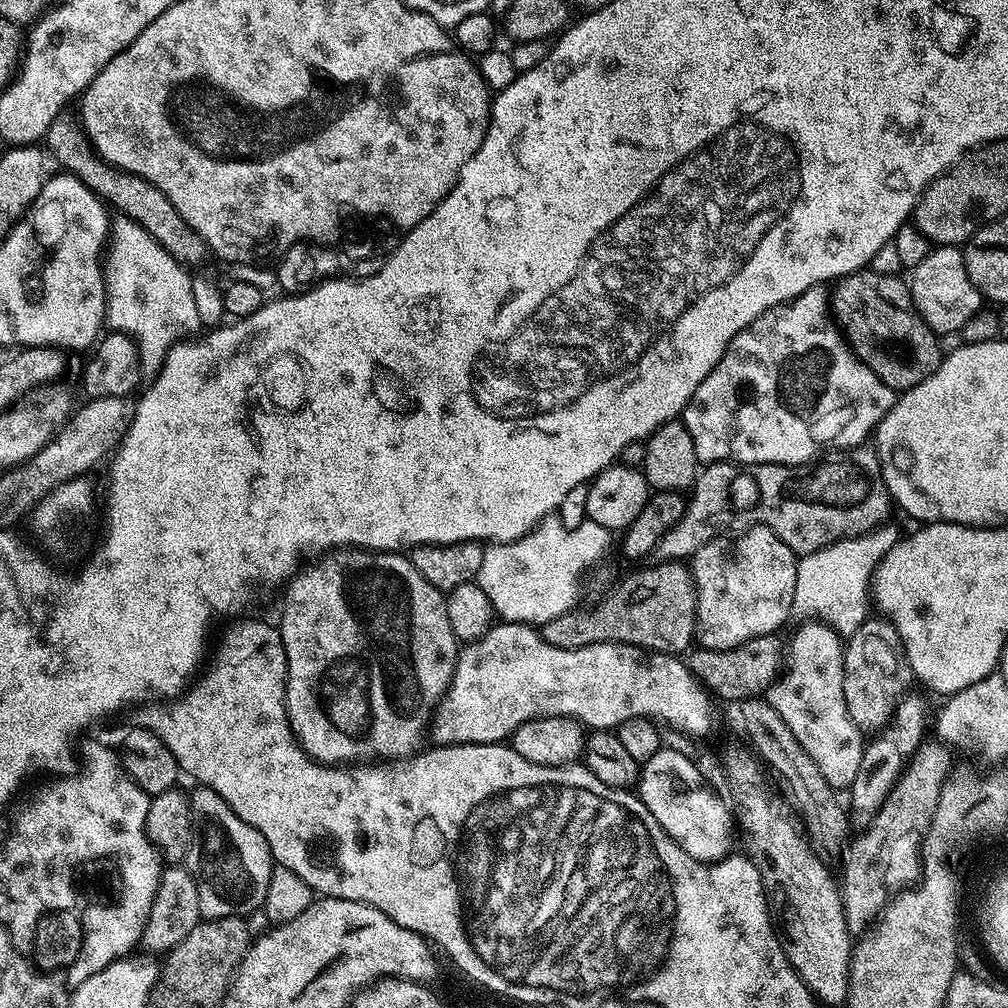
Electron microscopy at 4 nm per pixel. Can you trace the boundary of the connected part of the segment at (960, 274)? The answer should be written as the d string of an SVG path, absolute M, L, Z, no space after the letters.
M936 246L928 251L926 258L911 269L910 287L912 300L920 316L937 334L959 332L970 318L974 318L985 307L985 297L974 286L966 270L963 251L956 246Z

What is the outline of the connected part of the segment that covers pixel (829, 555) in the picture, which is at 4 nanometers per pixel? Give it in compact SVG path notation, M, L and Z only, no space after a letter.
M885 522L864 536L851 536L822 550L800 556L796 561L792 611L800 618L819 618L847 638L869 619L868 600L874 596L874 577L885 554L902 539L902 532Z

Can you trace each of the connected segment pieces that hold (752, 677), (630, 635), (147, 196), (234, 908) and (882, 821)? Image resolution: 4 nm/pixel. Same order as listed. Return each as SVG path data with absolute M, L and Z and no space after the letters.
M779 635L759 636L758 638L750 638L750 642L742 642L738 646L734 646L730 650L710 650L699 646L693 647L687 653L686 663L692 675L708 689L709 693L721 696L724 700L733 700L739 702L748 700L752 696L760 696L767 693L768 687L772 685L778 673L782 668L782 640Z
M668 560L665 564L641 567L641 572L625 578L616 584L597 604L577 606L550 618L542 626L546 642L559 648L581 648L595 644L632 644L635 648L646 648L649 652L684 654L693 647L696 634L696 579L691 567L679 560Z
M57 122L49 130L47 139L52 140L52 152L56 155L56 160L61 164L65 173L76 176L85 184L96 196L104 201L105 205L117 208L131 223L142 226L154 239L161 244L165 250L174 257L178 263L185 266L200 264L207 256L210 256L210 249L204 243L204 239L192 229L174 210L170 198L158 190L146 178L135 176L129 172L124 172L121 168L115 168L112 164L106 164L96 155L96 149L88 143L83 131L75 123L64 124Z
M197 787L192 796L193 815L198 825L198 847L191 857L190 871L196 877L200 915L205 920L239 916L248 918L251 912L259 913L264 907L266 890L270 890L270 878L274 861L266 838L254 830L214 790Z
M939 743L921 745L887 799L875 809L873 816L876 817L869 822L868 829L857 836L855 833L847 841L842 852L844 865L840 872L838 868L838 883L846 926L853 937L863 937L884 915L889 901L919 881L924 835L934 822L940 792L950 780L948 771L952 760L949 755L949 749Z

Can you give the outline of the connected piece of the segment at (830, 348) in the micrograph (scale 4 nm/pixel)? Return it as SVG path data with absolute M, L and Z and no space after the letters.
M815 284L810 290L798 294L794 299L787 300L762 314L753 324L735 336L730 346L724 352L724 357L716 363L714 370L706 374L706 378L694 390L690 402L682 413L682 423L686 430L690 430L690 438L694 438L694 454L701 465L718 464L721 462L735 462L737 465L751 466L754 464L786 464L789 466L808 466L821 455L823 448L828 450L847 450L859 448L865 443L864 440L873 435L874 429L880 423L890 409L896 404L897 393L892 391L874 370L870 370L859 358L852 353L851 348L845 343L844 337L840 335L840 329L836 327L830 311L830 292L825 285Z

